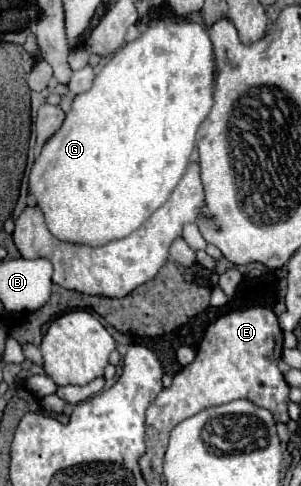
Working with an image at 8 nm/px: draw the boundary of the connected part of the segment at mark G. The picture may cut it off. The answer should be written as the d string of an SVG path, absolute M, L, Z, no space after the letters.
M175 18L155 20L149 24L149 28L137 40L125 44L119 52L115 52L115 56L95 76L93 86L87 92L75 96L73 106L67 112L63 126L45 142L45 146L43 146L43 150L41 150L39 158L35 160L31 174L29 174L29 194L33 196L35 204L43 210L47 228L51 230L51 234L55 238L59 238L61 242L71 242L71 244L103 246L107 242L125 238L131 232L135 232L169 198L169 194L173 192L173 188L177 186L177 182L181 180L181 176L185 174L185 170L189 166L189 156L195 148L197 130L213 106L213 86L215 86L213 72L215 72L215 56L213 56L213 46L211 46L209 34L195 20L175 20Z

